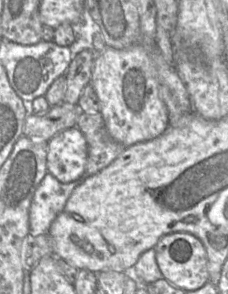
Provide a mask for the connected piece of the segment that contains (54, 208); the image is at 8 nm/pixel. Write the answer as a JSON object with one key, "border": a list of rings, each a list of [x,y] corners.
{"border":[[[49,172],[37,187],[29,209],[29,234],[47,234],[51,224],[63,212],[73,190],[88,176],[84,175],[71,183],[59,182]]]}

